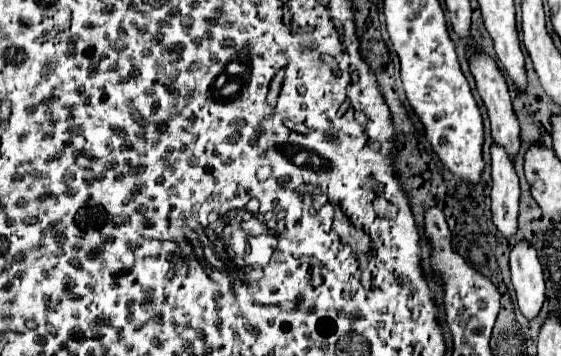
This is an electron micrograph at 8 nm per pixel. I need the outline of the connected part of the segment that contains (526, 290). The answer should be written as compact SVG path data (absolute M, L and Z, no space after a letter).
M517 243L511 251L511 283L517 293L517 305L525 319L535 319L545 303L543 267L529 243Z

